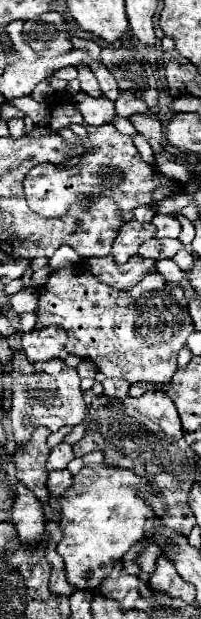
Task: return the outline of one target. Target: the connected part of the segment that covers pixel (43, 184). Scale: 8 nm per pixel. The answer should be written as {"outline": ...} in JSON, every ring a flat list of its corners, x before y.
{"outline":[[111,124,85,127,93,149,89,149,75,167,59,171,55,164,42,163,27,173,27,179,23,183,25,199,35,213,43,217,61,217,69,211,69,205,73,201,89,201,101,197,119,201,121,211,127,213,141,205,155,205,159,199,163,199,161,193,165,191,177,193,177,189,183,189,177,181,165,177,155,165,145,163,129,135,121,135,115,127,111,127]]}

